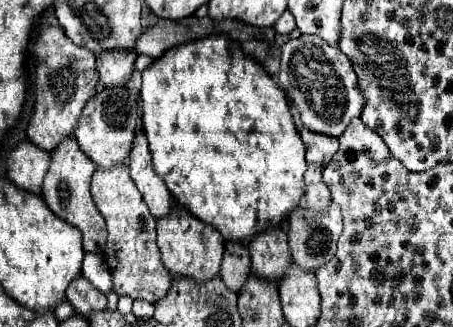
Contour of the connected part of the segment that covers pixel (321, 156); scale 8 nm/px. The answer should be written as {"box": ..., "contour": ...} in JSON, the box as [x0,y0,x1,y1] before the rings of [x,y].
{"box":[290,103,338,165],"contour":[[[290,103],[290,111],[292,111],[292,117],[294,117],[294,123],[298,127],[298,133],[306,145],[306,159],[308,163],[316,163],[316,165],[326,165],[338,151],[338,139],[336,137],[328,137],[328,135],[316,135],[314,131],[308,131],[308,127],[304,127],[300,123],[300,113],[296,111],[294,103]]]}

